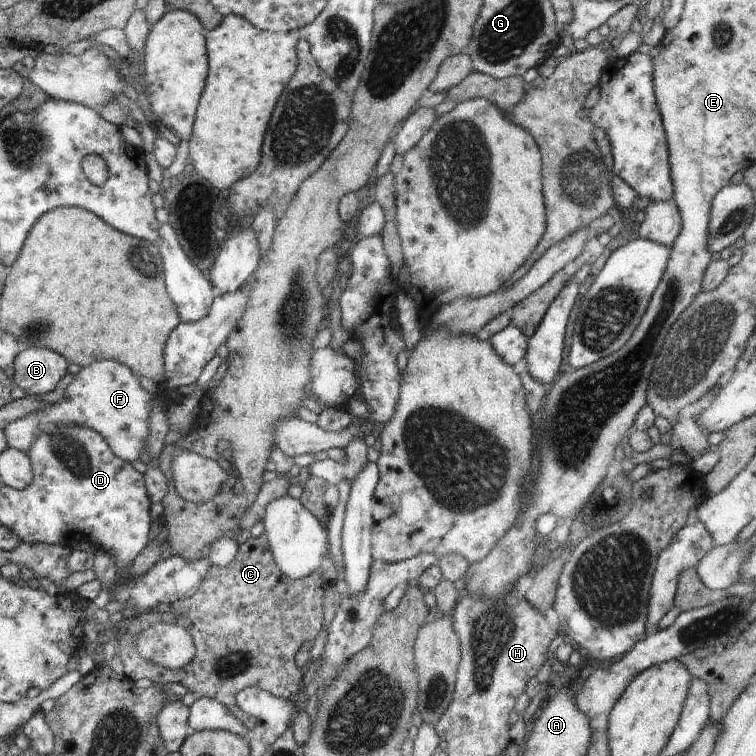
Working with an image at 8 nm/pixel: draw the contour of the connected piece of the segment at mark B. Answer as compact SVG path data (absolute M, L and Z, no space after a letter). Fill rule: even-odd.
M22 347L14 361L14 386L22 388L30 396L41 396L52 392L67 373L68 361L60 354L42 347Z

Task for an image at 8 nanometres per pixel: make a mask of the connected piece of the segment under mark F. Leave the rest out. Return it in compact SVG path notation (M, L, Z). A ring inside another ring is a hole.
M116 360L93 362L75 374L74 382L61 401L50 404L40 413L9 422L3 428L7 446L28 453L32 441L40 433L55 431L58 425L82 425L102 436L118 458L129 463L140 461L144 440L147 450L151 395L142 388L138 377L125 364Z

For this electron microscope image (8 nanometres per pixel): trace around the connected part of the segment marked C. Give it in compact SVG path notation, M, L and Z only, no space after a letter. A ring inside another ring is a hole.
M262 533L259 537L250 537L244 543L240 545L238 554L236 554L236 558L227 566L227 567L217 567L211 566L206 573L205 579L199 584L198 590L190 597L185 598L175 603L170 604L171 610L166 613L162 613L160 610L152 610L152 611L144 611L140 614L134 615L130 617L125 623L124 634L119 638L119 650L117 652L122 658L122 664L125 666L125 675L130 677L134 682L140 680L140 678L150 678L152 682L156 686L164 687L167 683L174 684L182 684L182 686L186 686L192 694L196 698L198 697L210 697L219 702L228 710L232 716L235 716L236 719L242 721L242 724L245 724L245 727L248 730L252 730L254 725L256 724L255 718L250 716L248 713L245 713L235 701L235 696L237 692L241 690L250 688L250 687L258 687L264 690L264 692L270 693L272 696L280 697L288 699L292 694L296 694L298 689L303 687L303 675L304 672L301 672L298 666L296 666L296 661L294 658L298 651L301 649L302 644L306 642L306 640L314 640L320 630L322 630L322 626L324 626L324 613L322 610L322 595L329 586L332 586L333 582L328 582L320 571L312 571L308 576L302 577L301 579L291 579L288 575L285 575L275 563L271 548L269 547L269 540L267 539L266 533ZM158 624L174 624L181 627L186 628L188 632L190 632L191 637L193 638L195 649L197 650L194 658L184 667L179 668L178 670L170 670L164 668L160 665L155 665L154 663L148 662L144 660L136 650L134 646L134 641L137 639L138 634L140 634L144 629L148 627L158 625Z

